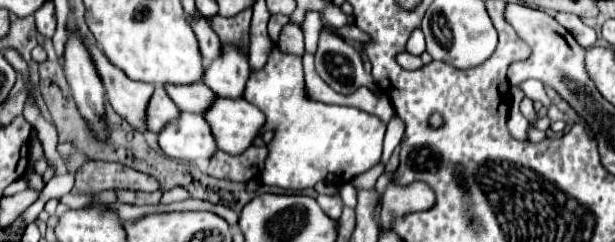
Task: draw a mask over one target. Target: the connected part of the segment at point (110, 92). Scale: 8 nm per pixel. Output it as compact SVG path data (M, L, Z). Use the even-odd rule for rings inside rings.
M89 41L87 47L103 79L111 107L137 131L147 131L147 105L151 101L151 93L155 91L155 85L129 79L121 69L111 65L107 57L103 57L101 49L97 49Z

